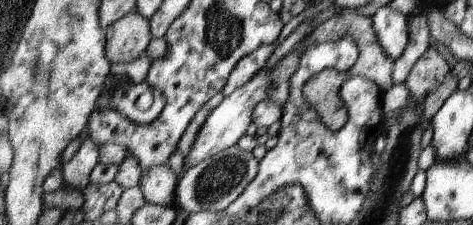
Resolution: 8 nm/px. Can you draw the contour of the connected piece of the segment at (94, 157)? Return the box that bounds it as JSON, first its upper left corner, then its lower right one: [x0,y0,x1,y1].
[64,133,101,190]

